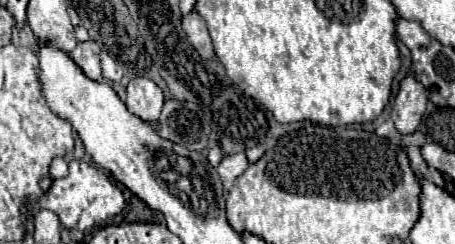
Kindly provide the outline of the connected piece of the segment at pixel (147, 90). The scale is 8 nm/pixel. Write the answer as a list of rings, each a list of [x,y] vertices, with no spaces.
[[[133,78],[127,84],[127,108],[145,122],[157,122],[163,108],[163,92],[149,78]]]

